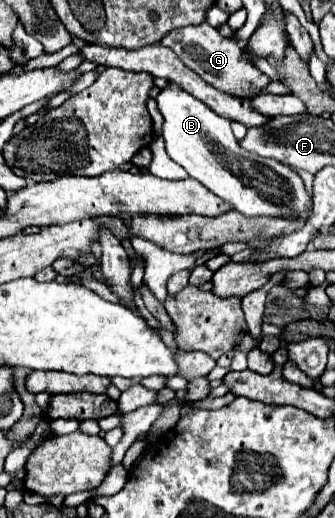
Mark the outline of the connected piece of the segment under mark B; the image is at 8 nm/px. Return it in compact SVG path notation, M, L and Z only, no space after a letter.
M167 83L155 97L157 109L163 115L163 141L167 155L181 165L189 177L203 183L217 197L229 201L233 209L247 217L289 217L305 215L305 205L311 197L305 191L301 177L275 159L265 159L245 151L233 137L231 123L213 113L177 83Z

